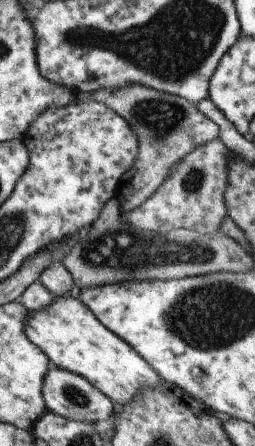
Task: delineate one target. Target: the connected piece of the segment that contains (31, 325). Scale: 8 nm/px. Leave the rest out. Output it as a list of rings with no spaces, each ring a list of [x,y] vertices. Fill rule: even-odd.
[[[69,294],[54,297],[41,310],[28,311],[23,326],[28,340],[40,348],[52,366],[85,378],[113,403],[125,405],[140,391],[161,387],[162,378],[144,357],[108,330],[79,298]]]

